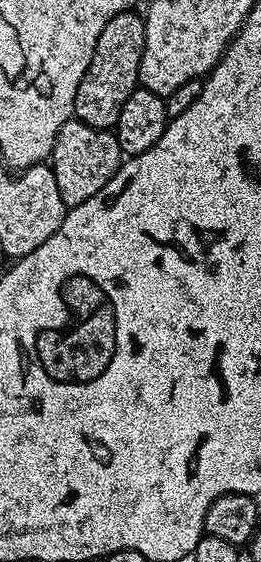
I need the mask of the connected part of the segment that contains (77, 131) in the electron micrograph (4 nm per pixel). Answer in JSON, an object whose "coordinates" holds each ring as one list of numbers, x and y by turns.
{"coordinates":[[71,118,60,126,48,163,54,171,56,186,60,186,60,198,67,209,72,209,80,206,80,202,88,202,92,194,100,194,100,190,108,186,112,174,116,174,123,159,122,147,111,129,88,126,77,118]]}

